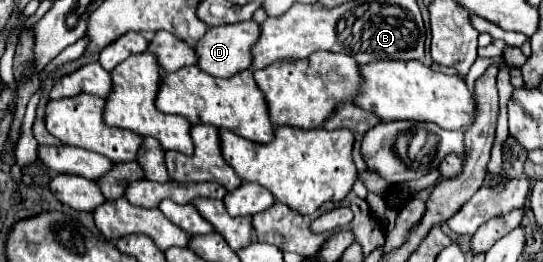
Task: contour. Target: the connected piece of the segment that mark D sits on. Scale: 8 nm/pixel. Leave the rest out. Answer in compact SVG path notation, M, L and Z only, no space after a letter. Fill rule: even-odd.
M253 19L209 27L207 33L195 45L197 67L215 77L231 77L243 69L249 69L251 67L251 47L257 39L259 39L259 25Z

